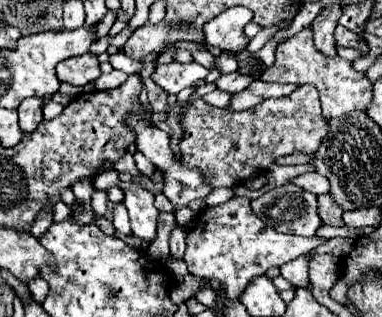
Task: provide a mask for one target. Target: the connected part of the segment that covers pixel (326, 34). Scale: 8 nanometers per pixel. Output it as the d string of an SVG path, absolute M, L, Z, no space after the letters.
M333 5L329 9L323 9L319 13L319 17L315 17L315 21L311 23L311 29L313 29L313 39L315 39L315 47L329 55L329 57L335 57L337 51L335 51L335 39L333 39L333 31L337 27L337 19L341 15L341 7L339 5Z

